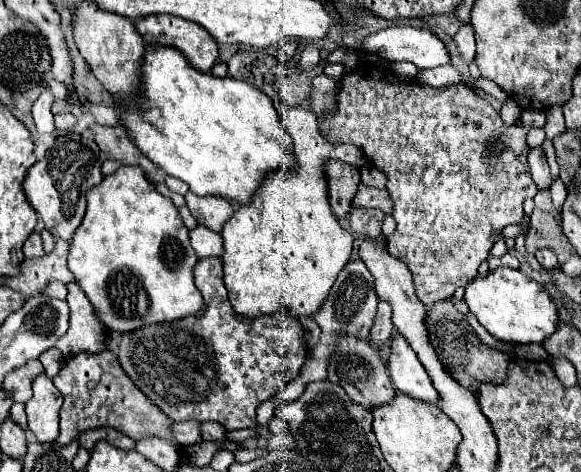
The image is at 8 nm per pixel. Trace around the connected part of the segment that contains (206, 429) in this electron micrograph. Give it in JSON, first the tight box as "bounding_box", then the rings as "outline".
{"bounding_box":[201,422,225,442],"outline":[[[201,422],[201,436],[207,442],[211,442],[211,440],[217,442],[217,440],[225,438],[225,430],[217,422]]]}

